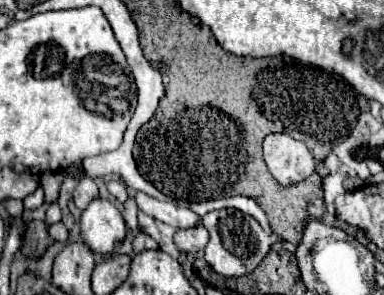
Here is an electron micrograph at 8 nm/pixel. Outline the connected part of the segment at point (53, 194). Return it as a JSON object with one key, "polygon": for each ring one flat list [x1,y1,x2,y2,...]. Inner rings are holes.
{"polygon":[[61,171,43,173,40,176,40,184,44,189,44,201,57,200,59,198,61,183,64,176]]}

